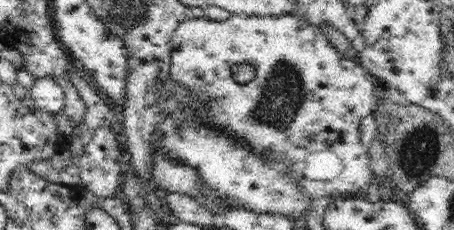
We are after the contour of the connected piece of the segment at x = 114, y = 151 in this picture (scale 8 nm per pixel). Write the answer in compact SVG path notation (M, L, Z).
M108 126L98 127L85 147L83 153L76 158L78 170L80 170L81 186L96 194L100 199L113 197L120 192L120 173L126 163L125 151L118 147L118 141L114 138L114 131Z

